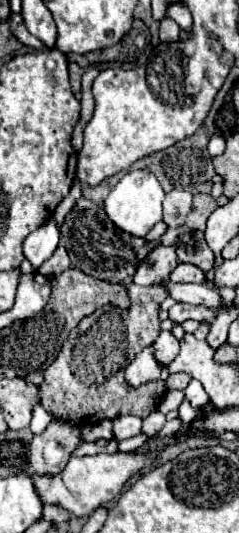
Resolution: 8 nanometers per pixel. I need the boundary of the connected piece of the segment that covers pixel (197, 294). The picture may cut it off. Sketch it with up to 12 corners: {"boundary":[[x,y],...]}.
{"boundary":[[161,282],[175,302],[217,310],[221,296],[205,284]]}

